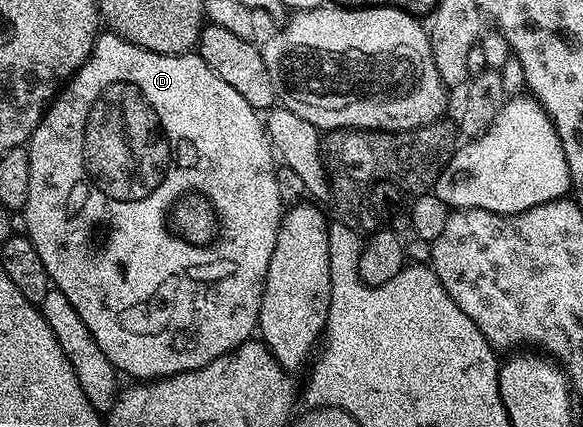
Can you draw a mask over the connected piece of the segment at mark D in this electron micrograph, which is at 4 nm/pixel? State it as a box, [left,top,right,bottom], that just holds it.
[24,30,284,382]

